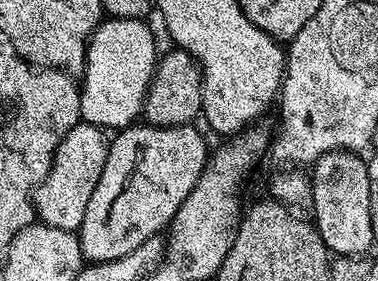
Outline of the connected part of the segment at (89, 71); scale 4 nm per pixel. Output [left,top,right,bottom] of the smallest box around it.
[80,18,158,132]

